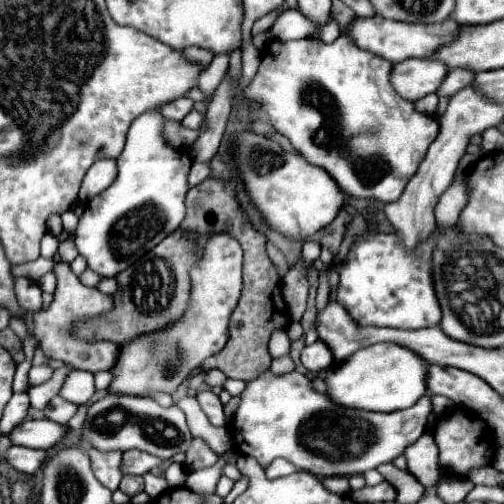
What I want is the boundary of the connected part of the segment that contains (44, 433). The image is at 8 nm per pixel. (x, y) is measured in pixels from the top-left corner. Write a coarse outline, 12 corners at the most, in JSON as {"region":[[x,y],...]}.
{"region":[[43,418],[27,420],[9,434],[19,446],[49,450],[67,426]]}

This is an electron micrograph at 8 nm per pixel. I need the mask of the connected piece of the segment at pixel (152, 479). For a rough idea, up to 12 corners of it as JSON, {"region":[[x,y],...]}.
{"region":[[145,474],[145,494],[151,500],[169,490],[165,478]]}

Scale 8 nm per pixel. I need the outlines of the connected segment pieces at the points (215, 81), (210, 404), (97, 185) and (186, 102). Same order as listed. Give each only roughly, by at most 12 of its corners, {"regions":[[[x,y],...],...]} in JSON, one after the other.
{"regions":[[[227,54],[215,56],[201,72],[197,88],[215,94],[229,68]],[[213,392],[197,400],[213,426],[227,426],[223,404]],[[97,160],[85,174],[79,200],[89,202],[117,176],[117,162]],[[177,98],[159,108],[163,118],[181,122],[193,108],[189,98]]]}

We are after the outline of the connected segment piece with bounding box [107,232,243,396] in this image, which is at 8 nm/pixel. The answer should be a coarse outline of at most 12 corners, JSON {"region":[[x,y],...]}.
{"region":[[211,234],[187,310],[121,344],[107,390],[173,394],[229,338],[243,250]]}

